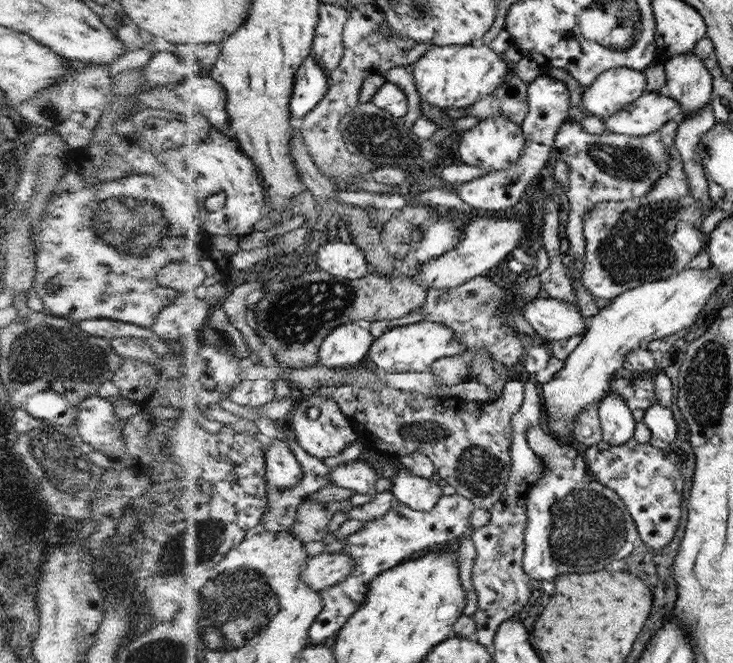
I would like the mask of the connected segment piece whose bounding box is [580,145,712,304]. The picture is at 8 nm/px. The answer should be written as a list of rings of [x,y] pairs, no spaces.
[[[674,145],[670,146],[669,156],[671,156],[669,172],[654,184],[654,189],[649,195],[611,204],[602,202],[589,214],[585,214],[583,236],[586,259],[580,280],[584,288],[601,304],[616,299],[624,292],[640,287],[644,283],[669,279],[685,271],[689,267],[690,260],[704,249],[704,245],[708,245],[706,236],[702,234],[702,219],[708,215],[712,203],[698,203],[697,198],[692,196],[681,154]]]

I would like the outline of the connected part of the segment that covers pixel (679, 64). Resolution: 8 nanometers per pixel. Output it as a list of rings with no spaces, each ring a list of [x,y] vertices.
[[[694,52],[672,56],[665,62],[666,86],[663,91],[682,106],[681,118],[710,106],[713,76]]]

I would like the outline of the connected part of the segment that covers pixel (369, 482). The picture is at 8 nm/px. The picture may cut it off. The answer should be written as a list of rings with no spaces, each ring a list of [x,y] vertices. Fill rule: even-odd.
[[[365,456],[358,461],[338,464],[332,468],[332,472],[334,472],[332,473],[334,484],[342,488],[354,489],[362,494],[371,494],[373,498],[380,494],[376,488],[380,475],[378,475],[378,470],[366,463]]]

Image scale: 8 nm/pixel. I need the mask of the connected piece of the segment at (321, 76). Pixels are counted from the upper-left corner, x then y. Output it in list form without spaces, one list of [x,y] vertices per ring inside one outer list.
[[[309,56],[298,69],[293,100],[293,117],[306,118],[329,94],[328,74]]]

